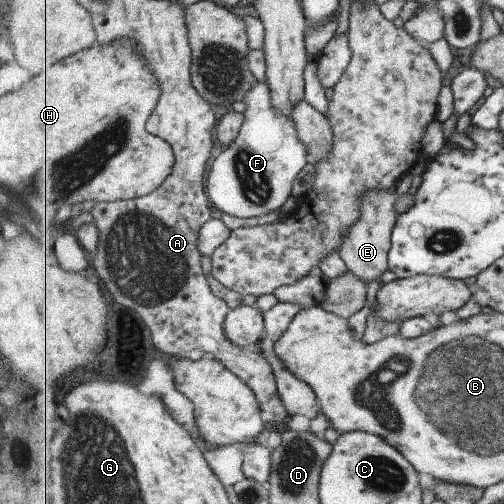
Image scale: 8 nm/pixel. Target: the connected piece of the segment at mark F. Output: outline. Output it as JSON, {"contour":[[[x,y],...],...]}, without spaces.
{"contour":[[[255,82],[245,98],[246,120],[238,140],[212,162],[207,178],[211,203],[218,210],[238,218],[265,216],[280,210],[292,198],[298,175],[306,168],[308,152],[300,142],[294,121],[281,114],[271,100],[269,82]]]}

